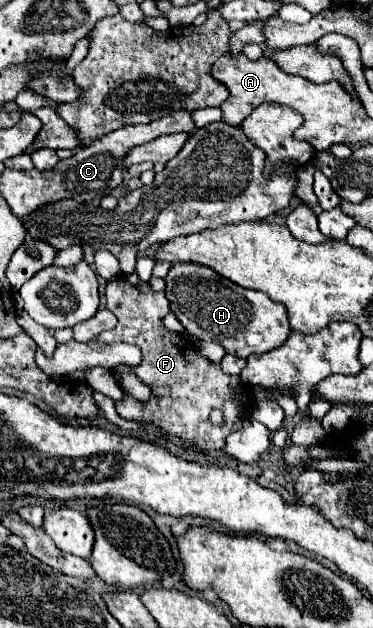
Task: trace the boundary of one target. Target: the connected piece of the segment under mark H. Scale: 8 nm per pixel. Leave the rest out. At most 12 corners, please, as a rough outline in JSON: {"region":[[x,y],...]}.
{"region":[[205,265],[165,295],[185,331],[235,357],[283,345],[283,305]]}

